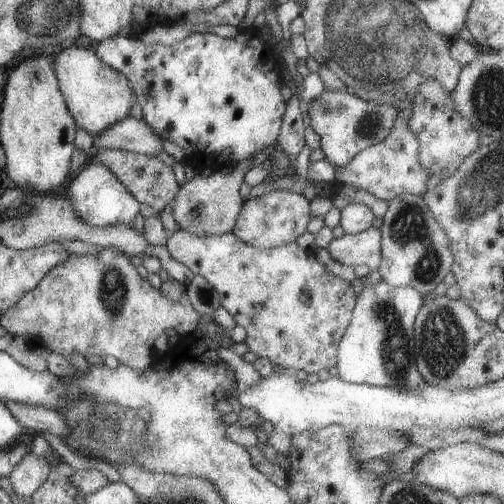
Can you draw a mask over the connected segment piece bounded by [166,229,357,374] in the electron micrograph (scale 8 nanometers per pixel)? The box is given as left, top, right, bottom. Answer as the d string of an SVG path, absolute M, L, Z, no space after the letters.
M182 229L168 238L166 247L174 260L185 265L194 275L206 278L218 290L222 307L232 314L237 325L246 329L245 343L260 358L268 358L282 369L294 368L308 374L337 366L338 347L348 330L348 322L353 320L356 296L350 284L326 272L313 251L295 242L270 249L254 248L254 245L240 240L233 231L218 236L196 236Z

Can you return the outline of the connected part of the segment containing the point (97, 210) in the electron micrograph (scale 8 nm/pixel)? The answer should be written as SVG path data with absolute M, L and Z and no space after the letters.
M89 162L71 180L70 188L66 189L68 198L74 206L74 212L80 220L86 220L90 226L110 226L110 224L128 224L131 226L134 218L140 214L140 203L134 195L104 166Z

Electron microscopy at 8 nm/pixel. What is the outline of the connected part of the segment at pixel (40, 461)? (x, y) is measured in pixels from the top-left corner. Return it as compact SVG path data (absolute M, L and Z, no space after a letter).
M29 451L24 460L10 472L10 484L17 495L28 500L46 482L50 471L51 465L46 458Z

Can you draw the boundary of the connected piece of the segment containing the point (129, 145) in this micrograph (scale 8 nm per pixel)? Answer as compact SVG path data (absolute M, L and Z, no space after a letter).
M126 116L108 130L94 136L94 150L125 150L156 157L164 151L164 140L146 121Z

